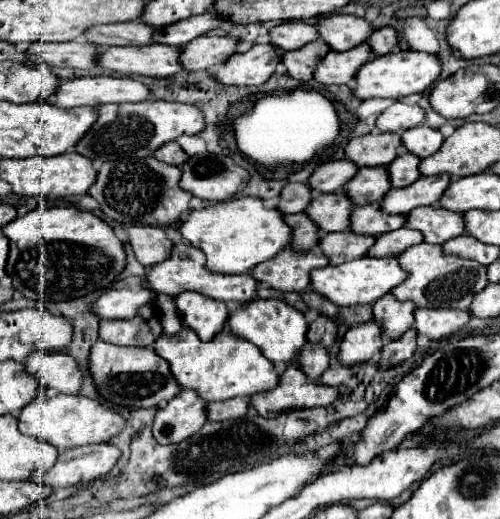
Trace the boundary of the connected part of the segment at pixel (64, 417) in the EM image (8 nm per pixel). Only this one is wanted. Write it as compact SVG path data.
M56 395L52 399L38 397L30 401L18 415L18 429L22 431L22 435L42 439L58 451L64 451L70 447L110 441L124 429L124 419L94 399L80 395Z

